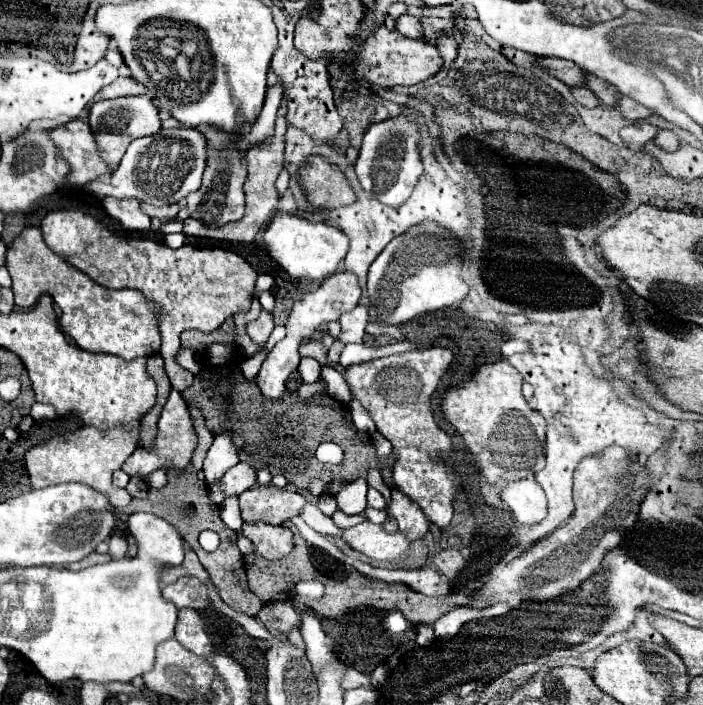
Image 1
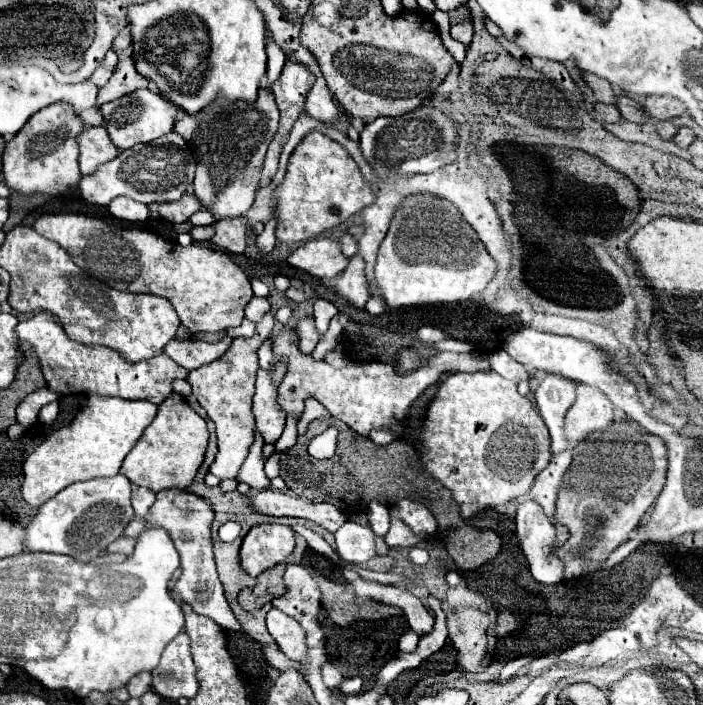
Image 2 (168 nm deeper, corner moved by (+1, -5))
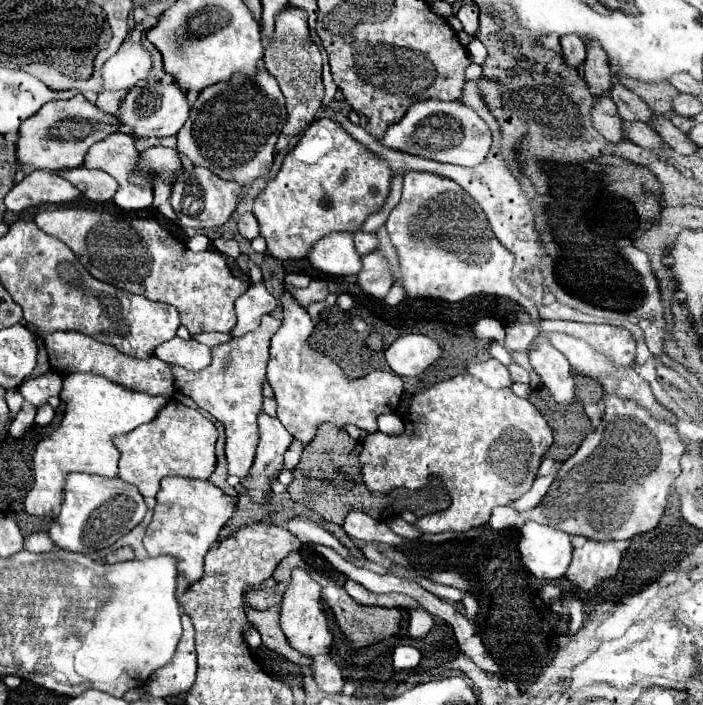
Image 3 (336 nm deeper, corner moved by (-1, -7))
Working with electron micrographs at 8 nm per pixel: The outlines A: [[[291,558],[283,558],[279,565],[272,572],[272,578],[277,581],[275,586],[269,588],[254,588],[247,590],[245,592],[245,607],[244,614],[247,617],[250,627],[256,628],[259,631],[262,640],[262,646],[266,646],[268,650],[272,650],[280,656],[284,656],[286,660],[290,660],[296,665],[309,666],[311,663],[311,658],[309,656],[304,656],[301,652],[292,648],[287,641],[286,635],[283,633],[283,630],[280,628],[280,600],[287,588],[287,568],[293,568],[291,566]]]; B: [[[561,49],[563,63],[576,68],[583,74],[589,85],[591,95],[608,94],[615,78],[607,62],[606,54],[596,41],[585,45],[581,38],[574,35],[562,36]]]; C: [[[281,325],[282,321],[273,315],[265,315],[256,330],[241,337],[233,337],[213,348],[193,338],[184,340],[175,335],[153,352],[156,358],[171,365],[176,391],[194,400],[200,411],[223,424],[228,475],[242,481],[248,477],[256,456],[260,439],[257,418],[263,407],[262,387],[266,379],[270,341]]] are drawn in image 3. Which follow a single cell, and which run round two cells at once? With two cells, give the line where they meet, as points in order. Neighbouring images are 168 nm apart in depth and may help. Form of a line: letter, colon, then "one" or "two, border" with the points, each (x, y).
A: two, border (245, 605), (247, 604), (257, 609), (264, 609), (272, 604), (279, 605)
B: two, border (586, 45), (585, 59), (583, 73)
C: two, border (211, 348), (210, 362), (197, 371), (186, 369), (179, 365), (172, 367)

